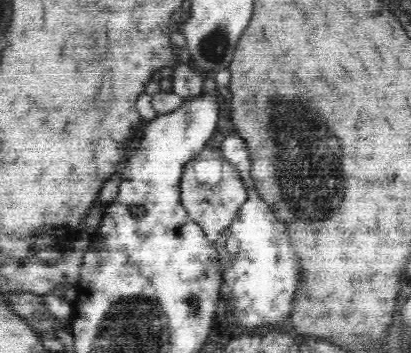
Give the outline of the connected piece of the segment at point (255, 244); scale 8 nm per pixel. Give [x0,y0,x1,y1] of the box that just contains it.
[213,132,301,332]

